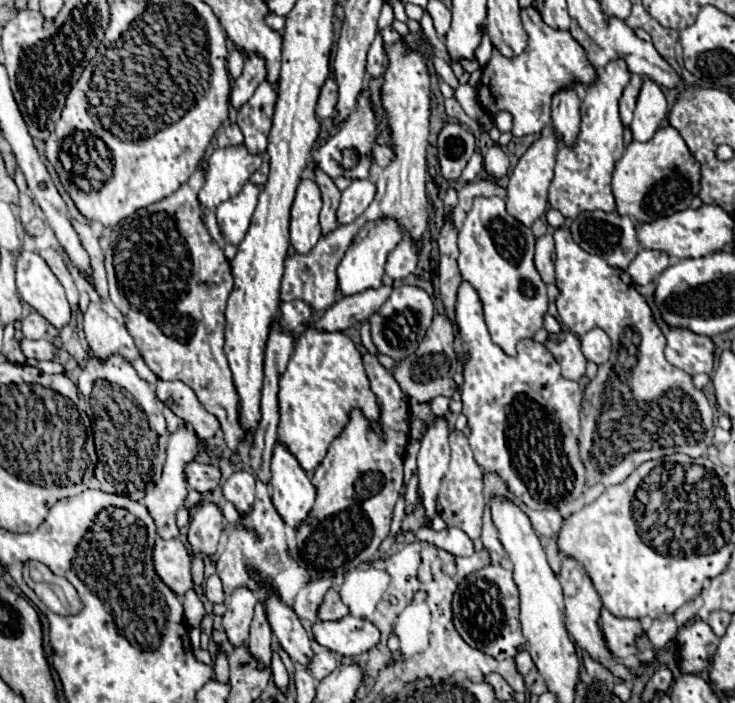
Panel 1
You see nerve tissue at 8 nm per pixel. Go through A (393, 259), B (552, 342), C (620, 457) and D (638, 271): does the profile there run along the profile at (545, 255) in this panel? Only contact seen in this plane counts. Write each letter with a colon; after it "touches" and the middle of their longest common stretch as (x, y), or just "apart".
A: apart
B: apart
C: touches (554, 256)
D: apart

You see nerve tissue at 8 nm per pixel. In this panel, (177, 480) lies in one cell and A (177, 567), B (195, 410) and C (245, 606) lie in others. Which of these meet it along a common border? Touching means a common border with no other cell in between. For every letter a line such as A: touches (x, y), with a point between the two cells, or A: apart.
A: touches (167, 539)
B: touches (194, 430)
C: apart

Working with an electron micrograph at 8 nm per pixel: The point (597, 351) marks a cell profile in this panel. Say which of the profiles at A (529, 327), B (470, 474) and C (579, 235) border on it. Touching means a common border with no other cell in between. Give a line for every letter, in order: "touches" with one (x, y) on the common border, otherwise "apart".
A: apart
B: apart
C: apart

